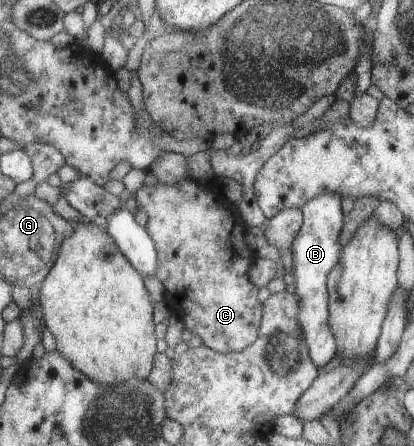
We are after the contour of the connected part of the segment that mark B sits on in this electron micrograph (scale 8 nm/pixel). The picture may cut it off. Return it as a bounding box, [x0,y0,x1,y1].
[291,192,344,367]

